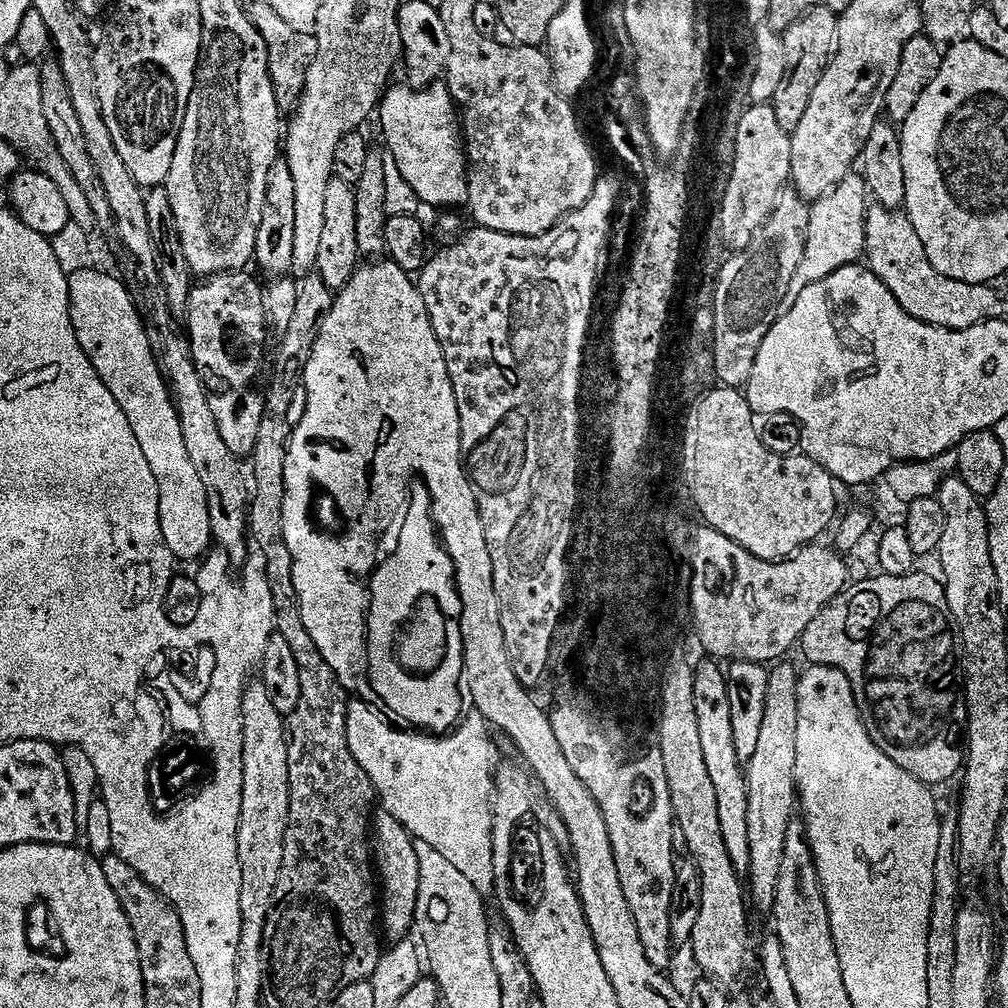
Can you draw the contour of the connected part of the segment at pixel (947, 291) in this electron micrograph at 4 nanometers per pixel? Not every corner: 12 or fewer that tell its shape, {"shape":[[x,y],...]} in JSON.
{"shape":[[872,206],[867,267],[939,328],[1005,315],[995,287],[930,266],[903,211]]}

